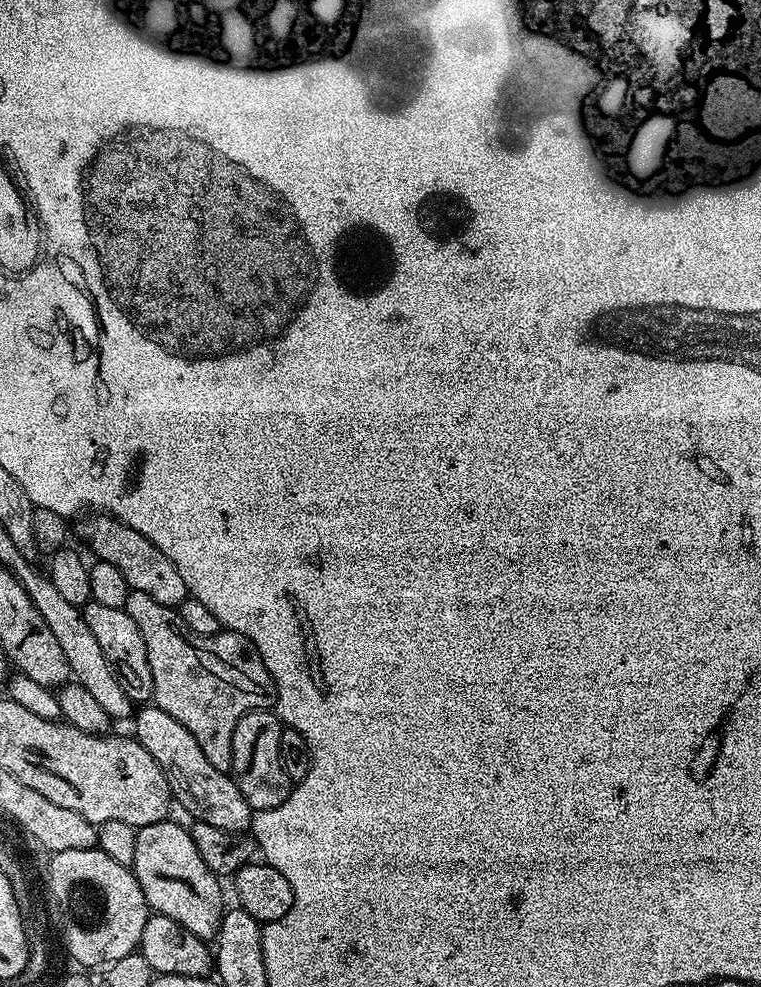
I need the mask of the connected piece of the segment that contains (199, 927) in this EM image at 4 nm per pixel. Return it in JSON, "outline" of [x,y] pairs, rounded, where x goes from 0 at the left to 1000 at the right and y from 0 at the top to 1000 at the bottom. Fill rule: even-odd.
{"outline":[[[218,830],[213,833],[202,833],[197,837],[180,839],[179,848],[181,854],[176,860],[176,873],[173,883],[181,890],[181,898],[187,898],[187,906],[192,910],[196,921],[206,928],[217,928],[234,938],[244,938],[250,946],[255,946],[260,951],[273,954],[284,947],[289,940],[289,931],[297,923],[294,908],[289,905],[290,893],[265,873],[265,865],[260,865],[260,857],[255,857],[255,849],[248,840],[231,836],[226,831]]]}

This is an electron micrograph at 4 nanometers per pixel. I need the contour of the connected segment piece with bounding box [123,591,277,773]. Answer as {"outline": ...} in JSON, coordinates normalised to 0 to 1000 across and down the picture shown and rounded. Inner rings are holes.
{"outline":[[[170,599],[166,614],[162,616],[187,641],[187,650],[192,650],[192,663],[197,667],[197,683],[202,683],[202,699],[200,709],[204,716],[218,719],[223,727],[230,727],[255,744],[265,764],[286,780],[304,783],[307,772],[307,736],[325,721],[352,719],[361,714],[363,693],[355,687],[344,667],[322,644],[311,640],[290,638],[281,644],[255,642],[244,630],[239,630],[235,619],[223,614],[213,614],[213,610],[202,610],[197,602]]]}

